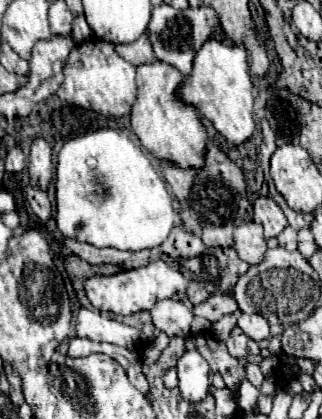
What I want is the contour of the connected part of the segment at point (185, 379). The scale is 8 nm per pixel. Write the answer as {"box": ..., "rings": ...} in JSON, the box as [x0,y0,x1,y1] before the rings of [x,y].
{"box":[176,350,210,402],"rings":[[[184,350],[184,354],[176,362],[176,372],[182,398],[186,398],[188,402],[200,402],[206,398],[210,388],[210,368],[200,352]]]}

